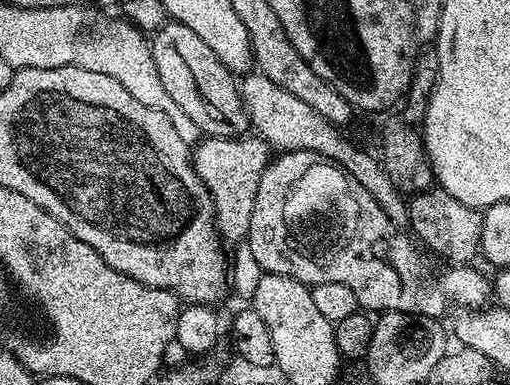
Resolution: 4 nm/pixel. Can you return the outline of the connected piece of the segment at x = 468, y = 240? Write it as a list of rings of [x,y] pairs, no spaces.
[[[441,188],[423,190],[421,194],[415,194],[409,199],[408,226],[409,229],[414,229],[413,237],[423,247],[426,245],[432,253],[447,258],[447,263],[450,264],[473,263],[475,261],[473,258],[477,259],[482,249],[480,244],[482,214],[468,204],[460,204],[456,196],[448,196],[448,192]]]

